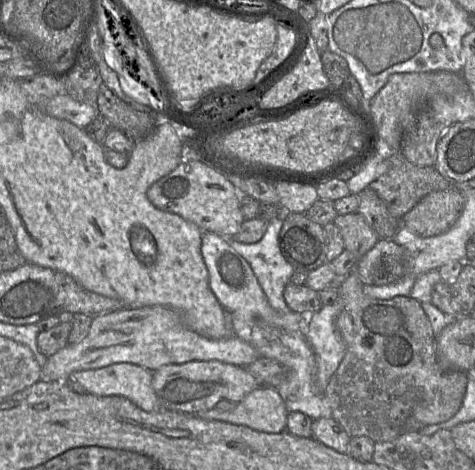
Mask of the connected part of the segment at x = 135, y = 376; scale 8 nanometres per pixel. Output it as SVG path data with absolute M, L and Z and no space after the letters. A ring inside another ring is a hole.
M115 363L71 374L87 393L123 396L145 411L159 411L161 404L152 386L152 372L133 363Z

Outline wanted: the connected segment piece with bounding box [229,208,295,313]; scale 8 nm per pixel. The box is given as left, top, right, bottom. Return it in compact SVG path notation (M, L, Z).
M281 208L281 214L269 220L269 225L265 234L258 242L254 244L240 243L231 238L229 240L229 245L231 248L249 263L271 307L284 313L291 311L284 300L283 292L289 283L290 277L295 271L295 268L292 266L292 264L286 261L280 251L279 234L283 221L289 213L289 211L283 211Z

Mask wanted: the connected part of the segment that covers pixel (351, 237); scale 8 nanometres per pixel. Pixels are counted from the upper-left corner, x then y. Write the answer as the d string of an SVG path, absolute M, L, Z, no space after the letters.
M358 212L338 215L334 224L339 228L344 241L344 249L361 258L379 240L377 233Z

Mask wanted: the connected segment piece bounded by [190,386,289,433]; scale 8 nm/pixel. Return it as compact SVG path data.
M259 386L230 411L213 408L190 414L206 420L223 421L263 432L278 433L286 430L288 413L276 387Z

